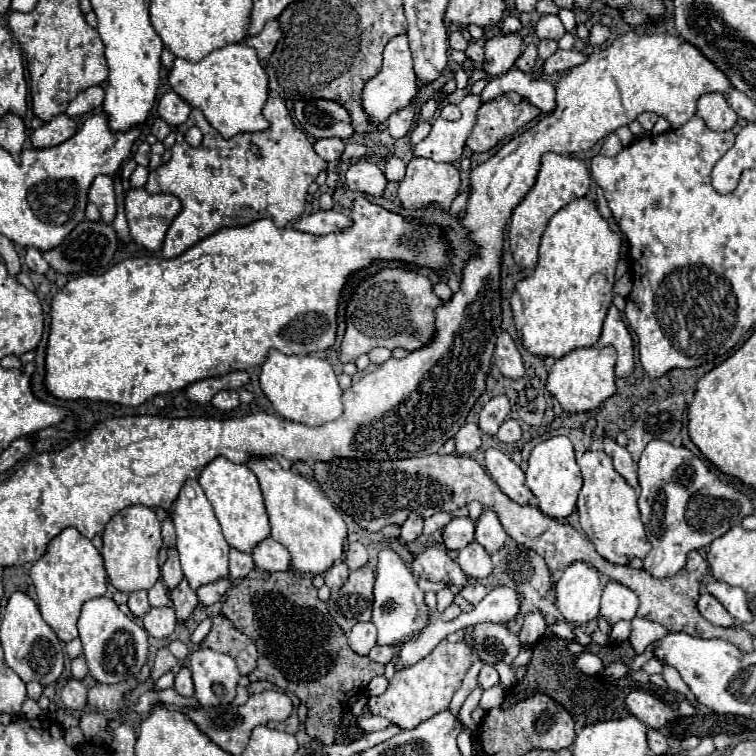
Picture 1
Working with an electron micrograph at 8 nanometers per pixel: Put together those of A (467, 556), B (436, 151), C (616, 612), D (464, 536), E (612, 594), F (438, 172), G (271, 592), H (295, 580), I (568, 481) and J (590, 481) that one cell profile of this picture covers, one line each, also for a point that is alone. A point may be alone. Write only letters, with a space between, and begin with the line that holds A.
A
B
C E
D
F
G H
I
J

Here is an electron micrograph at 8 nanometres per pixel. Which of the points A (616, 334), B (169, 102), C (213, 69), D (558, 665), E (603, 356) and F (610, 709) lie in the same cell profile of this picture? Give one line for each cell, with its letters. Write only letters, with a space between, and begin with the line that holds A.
A
B
C
D F
E

